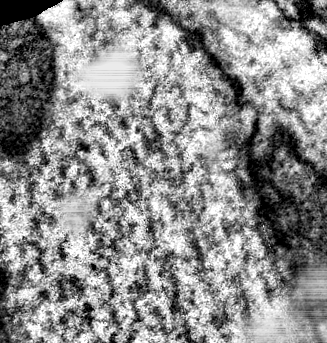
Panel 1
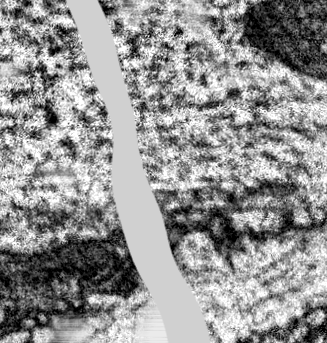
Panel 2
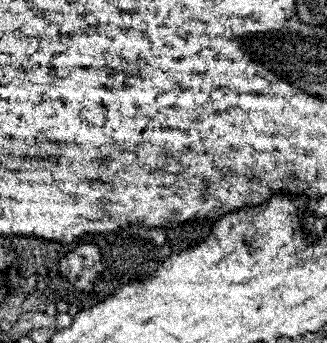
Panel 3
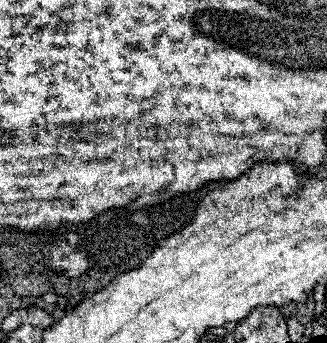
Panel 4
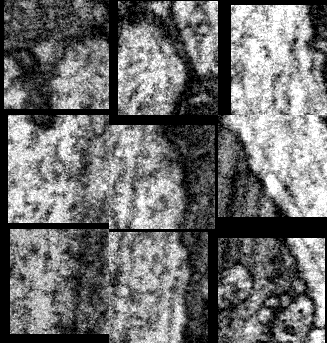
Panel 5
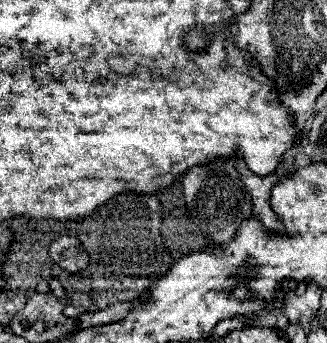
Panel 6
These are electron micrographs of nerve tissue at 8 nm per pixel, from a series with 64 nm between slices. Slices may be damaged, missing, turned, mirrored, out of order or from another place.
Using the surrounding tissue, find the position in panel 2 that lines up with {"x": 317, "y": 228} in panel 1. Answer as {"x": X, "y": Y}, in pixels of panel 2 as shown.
{"x": 69, "y": 289}

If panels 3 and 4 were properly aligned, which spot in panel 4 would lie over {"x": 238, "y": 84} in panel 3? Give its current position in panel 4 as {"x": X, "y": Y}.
{"x": 203, "y": 65}

